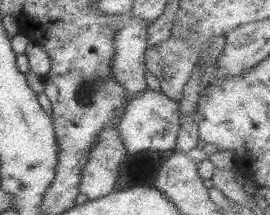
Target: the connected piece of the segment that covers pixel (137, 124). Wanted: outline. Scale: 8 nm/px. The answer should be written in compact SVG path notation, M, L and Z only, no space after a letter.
M147 87L127 100L116 129L127 155L145 150L163 152L175 148L177 131L179 131L178 119L178 103L165 96L161 90L153 91Z

